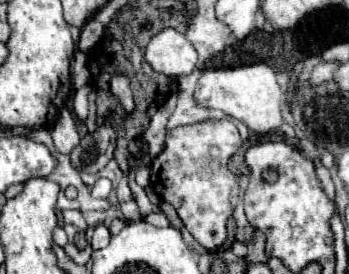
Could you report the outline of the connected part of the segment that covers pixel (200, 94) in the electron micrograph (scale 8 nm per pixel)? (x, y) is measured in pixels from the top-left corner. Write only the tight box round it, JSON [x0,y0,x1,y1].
[195,63,283,133]

